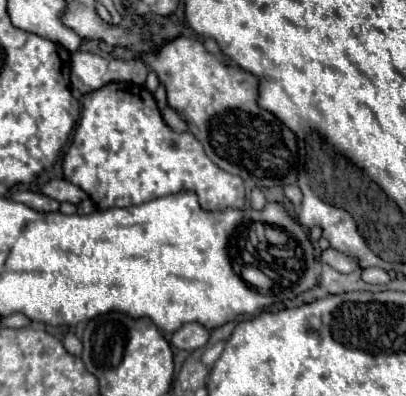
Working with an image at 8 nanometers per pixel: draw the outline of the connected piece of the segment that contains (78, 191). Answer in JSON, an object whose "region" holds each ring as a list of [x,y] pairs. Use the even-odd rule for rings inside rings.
{"region":[[[62,178],[62,180],[50,180],[50,182],[42,188],[42,192],[44,192],[46,196],[58,200],[58,202],[72,202],[72,204],[78,204],[80,200],[88,198],[88,194],[86,194],[82,188],[78,188],[76,184],[68,182],[68,180],[64,180],[64,178]]]}

